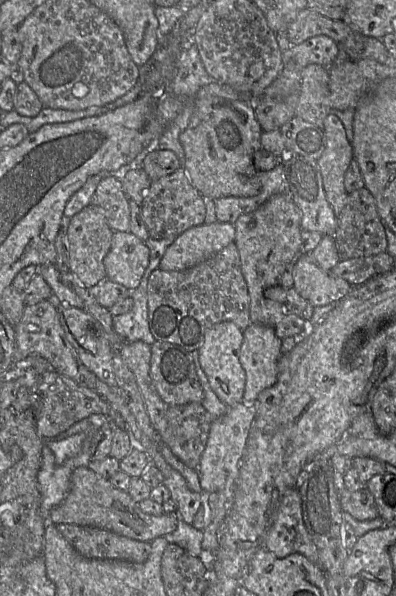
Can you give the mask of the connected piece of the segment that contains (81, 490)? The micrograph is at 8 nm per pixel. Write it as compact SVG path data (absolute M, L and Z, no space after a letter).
M88 466L76 468L71 475L70 490L65 499L48 514L48 522L58 524L76 524L106 529L116 534L151 542L175 531L177 514L163 513L149 515L140 509L130 494L116 488L108 479L101 477Z

